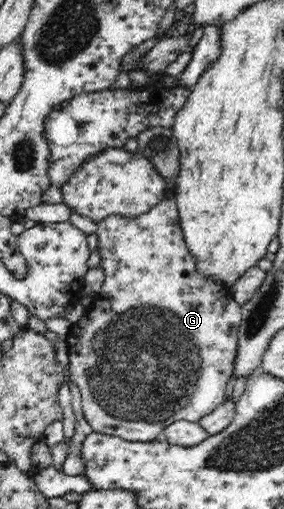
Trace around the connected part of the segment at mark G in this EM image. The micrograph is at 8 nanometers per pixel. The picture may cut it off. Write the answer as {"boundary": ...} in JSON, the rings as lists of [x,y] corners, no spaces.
{"boundary":[[[171,196],[160,201],[150,212],[136,218],[123,218],[123,216],[109,216],[98,223],[96,230],[98,249],[100,254],[99,268],[105,275],[101,292],[95,296],[93,305],[87,310],[84,318],[71,325],[70,333],[66,338],[69,351],[69,365],[67,375],[69,382],[73,382],[81,394],[82,413],[93,432],[117,436],[131,442],[153,441],[161,431],[175,423],[175,421],[199,422],[203,417],[219,409],[225,399],[225,386],[231,378],[233,363],[237,358],[239,326],[243,315],[241,306],[234,302],[230,291],[224,289],[211,278],[203,278],[195,270],[195,260],[191,252],[187,251],[177,204]]]}

